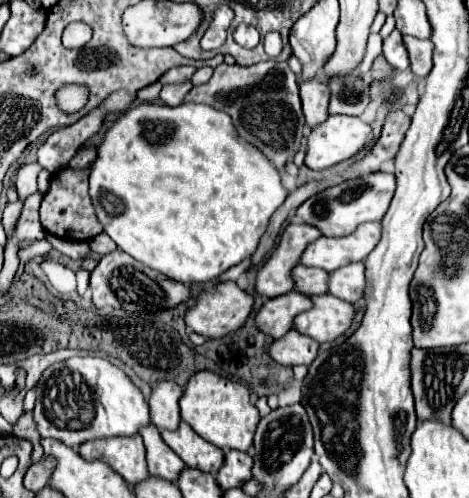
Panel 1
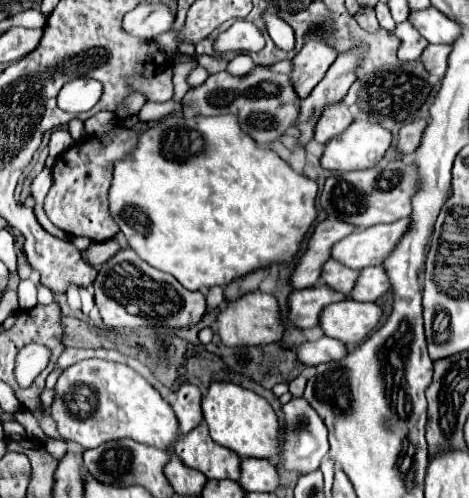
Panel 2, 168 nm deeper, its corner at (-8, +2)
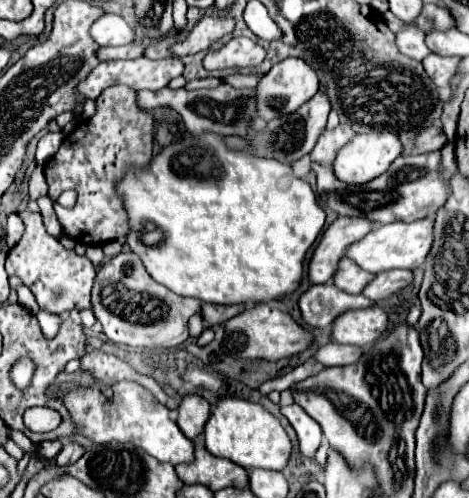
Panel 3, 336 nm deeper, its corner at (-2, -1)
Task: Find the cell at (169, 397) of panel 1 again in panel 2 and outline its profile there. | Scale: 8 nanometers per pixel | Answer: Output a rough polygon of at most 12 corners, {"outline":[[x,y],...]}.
{"outline":[[182,384],[170,406],[182,434],[202,422],[202,394]]}

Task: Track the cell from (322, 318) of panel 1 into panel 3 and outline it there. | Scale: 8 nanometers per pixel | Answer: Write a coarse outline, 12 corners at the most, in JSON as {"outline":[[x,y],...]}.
{"outline":[[378,305],[334,321],[338,343],[366,347],[388,327]]}

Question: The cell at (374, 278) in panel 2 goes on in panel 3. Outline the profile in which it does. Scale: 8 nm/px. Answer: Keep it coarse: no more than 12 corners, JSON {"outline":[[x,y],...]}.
{"outline":[[406,269],[378,273],[362,291],[380,301],[408,287],[414,273]]}

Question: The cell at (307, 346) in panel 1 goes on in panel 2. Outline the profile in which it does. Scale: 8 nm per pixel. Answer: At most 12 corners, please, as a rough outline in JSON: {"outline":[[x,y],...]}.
{"outline":[[322,336],[296,348],[302,364],[340,360],[346,346]]}

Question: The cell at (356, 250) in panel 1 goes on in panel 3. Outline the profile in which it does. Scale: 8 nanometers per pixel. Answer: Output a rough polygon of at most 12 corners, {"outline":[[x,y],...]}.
{"outline":[[434,219],[378,225],[346,257],[370,273],[418,269]]}

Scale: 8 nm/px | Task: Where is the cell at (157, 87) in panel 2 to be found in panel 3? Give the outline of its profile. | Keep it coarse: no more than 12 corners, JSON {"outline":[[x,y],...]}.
{"outline":[[180,59],[104,61],[76,85],[86,99],[106,87],[158,91],[180,77]]}

